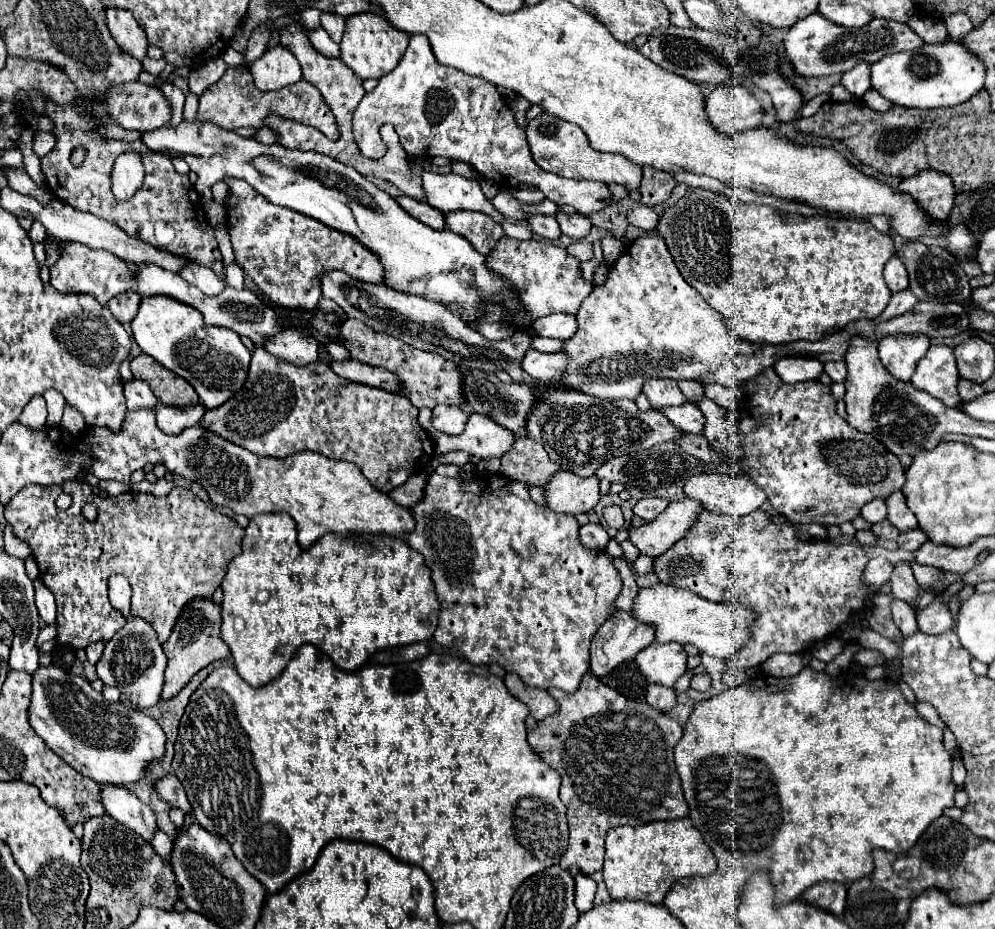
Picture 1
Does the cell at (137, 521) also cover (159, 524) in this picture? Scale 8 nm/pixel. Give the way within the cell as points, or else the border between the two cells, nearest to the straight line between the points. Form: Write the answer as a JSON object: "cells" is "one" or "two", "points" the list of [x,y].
{"cells":"one","points":[[147,526]]}

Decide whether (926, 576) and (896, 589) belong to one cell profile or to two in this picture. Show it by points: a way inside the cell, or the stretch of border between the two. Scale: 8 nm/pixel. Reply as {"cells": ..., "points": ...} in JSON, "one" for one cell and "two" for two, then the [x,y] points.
{"cells":"two","points":[[909,562],[909,565],[913,570],[915,579],[917,580],[917,583],[919,583],[919,585],[923,589]]}

